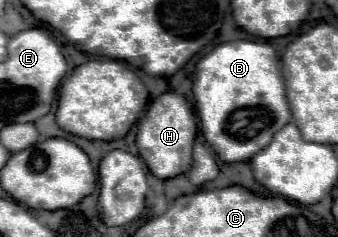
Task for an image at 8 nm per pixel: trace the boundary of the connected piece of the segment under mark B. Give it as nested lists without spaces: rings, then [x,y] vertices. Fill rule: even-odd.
[[[234,40],[216,46],[198,62],[192,92],[202,134],[224,162],[250,160],[292,118],[276,52],[262,40]]]

